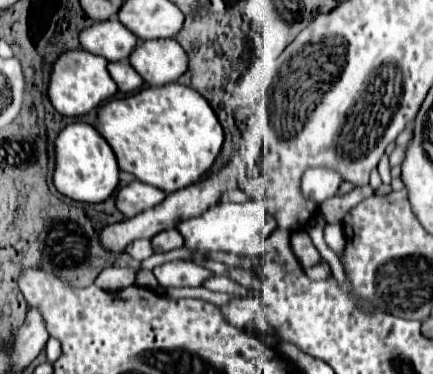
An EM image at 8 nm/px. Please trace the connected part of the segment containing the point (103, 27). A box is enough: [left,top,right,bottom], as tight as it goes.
[79,18,139,62]

